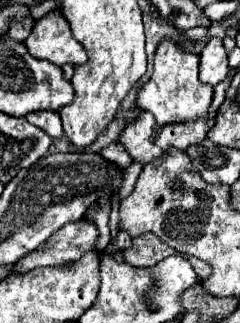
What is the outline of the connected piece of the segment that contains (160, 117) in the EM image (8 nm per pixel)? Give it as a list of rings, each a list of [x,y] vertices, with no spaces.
[[[164,39],[156,49],[154,73],[150,81],[138,93],[138,107],[142,111],[152,113],[158,125],[186,123],[186,121],[196,121],[196,119],[206,117],[212,105],[214,89],[210,85],[204,85],[198,79],[198,63],[200,63],[198,55],[186,53],[176,43]]]

